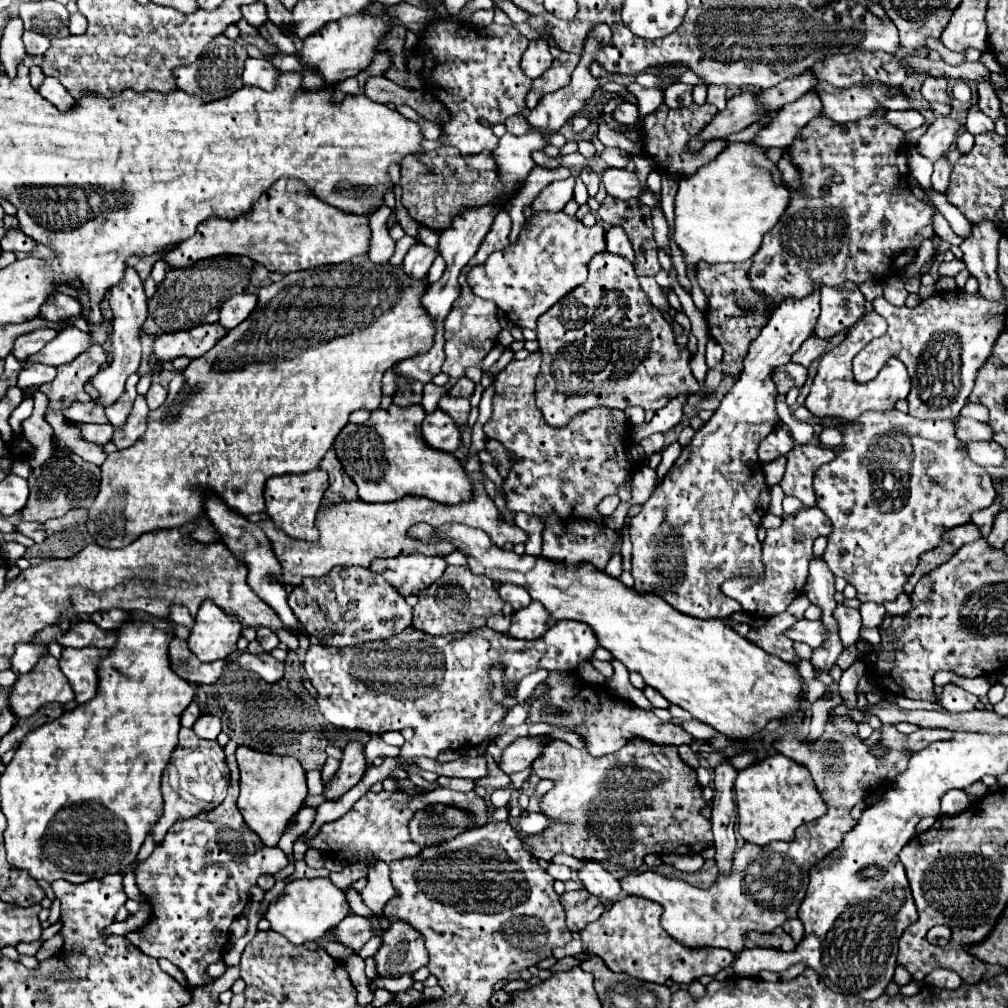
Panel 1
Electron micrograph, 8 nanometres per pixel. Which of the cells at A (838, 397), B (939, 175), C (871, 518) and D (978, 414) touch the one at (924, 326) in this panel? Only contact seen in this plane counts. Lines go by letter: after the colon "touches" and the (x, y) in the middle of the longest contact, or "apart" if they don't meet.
A: touches (885, 362)
B: apart
C: touches (928, 419)
D: touches (962, 407)

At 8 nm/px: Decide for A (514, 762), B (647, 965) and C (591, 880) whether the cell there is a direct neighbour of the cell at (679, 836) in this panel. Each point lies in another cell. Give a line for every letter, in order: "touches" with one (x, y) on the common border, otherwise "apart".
A: touches (546, 745)
B: apart
C: touches (593, 860)

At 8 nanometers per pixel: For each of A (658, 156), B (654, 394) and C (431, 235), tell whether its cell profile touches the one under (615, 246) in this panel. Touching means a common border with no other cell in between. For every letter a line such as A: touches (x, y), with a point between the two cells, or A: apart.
A: apart
B: touches (620, 255)
C: apart

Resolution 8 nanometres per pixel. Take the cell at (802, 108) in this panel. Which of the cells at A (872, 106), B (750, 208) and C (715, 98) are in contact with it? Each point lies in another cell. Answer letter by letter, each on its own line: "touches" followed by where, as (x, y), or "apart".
A: touches (820, 101)
B: touches (758, 144)
C: apart

